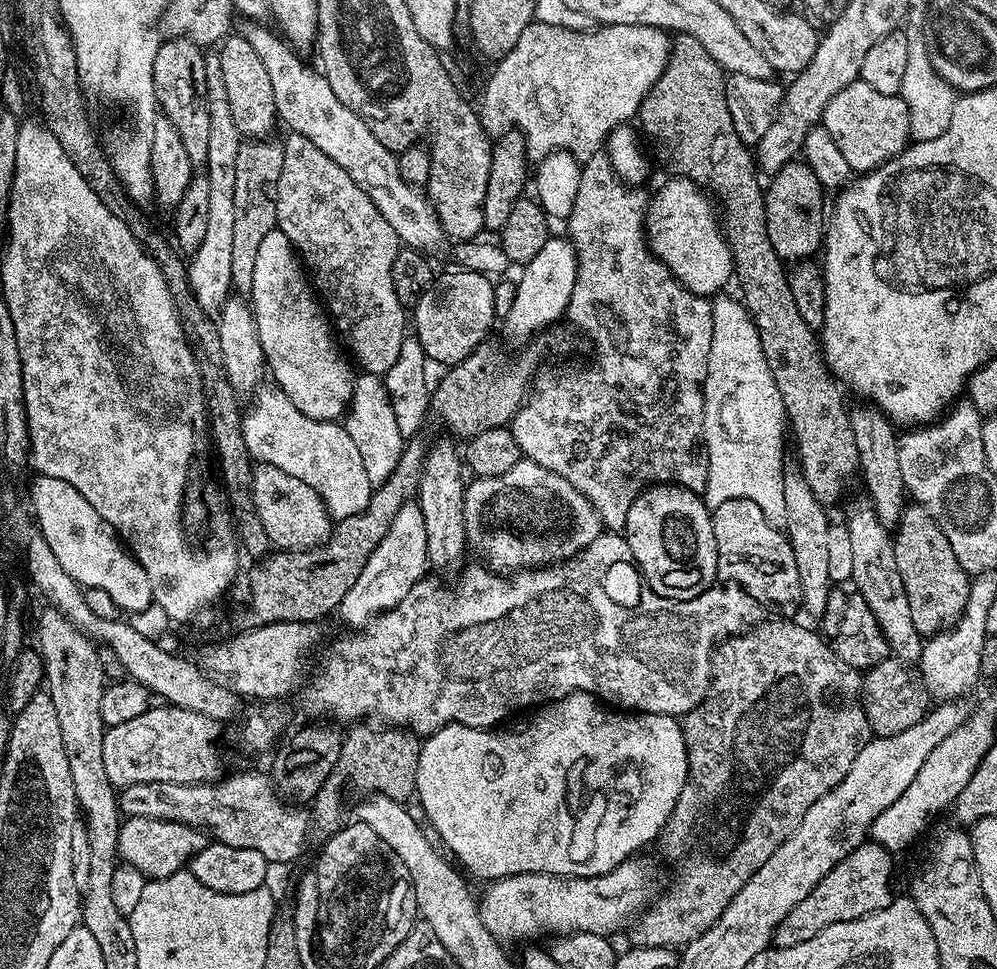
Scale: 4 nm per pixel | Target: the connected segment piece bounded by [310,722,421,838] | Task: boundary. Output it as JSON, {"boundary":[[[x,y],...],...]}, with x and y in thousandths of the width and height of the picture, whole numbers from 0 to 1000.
{"boundary":[[[358,745],[348,752],[343,774],[335,786],[335,795],[331,795],[331,803],[319,815],[311,831],[311,850],[314,856],[322,859],[322,864],[334,863],[346,849],[345,833],[352,826],[360,827],[362,824],[386,821],[391,826],[409,828],[417,821],[419,811],[419,782],[421,781],[422,765],[414,756],[396,749],[380,749],[372,751],[372,746]]]}

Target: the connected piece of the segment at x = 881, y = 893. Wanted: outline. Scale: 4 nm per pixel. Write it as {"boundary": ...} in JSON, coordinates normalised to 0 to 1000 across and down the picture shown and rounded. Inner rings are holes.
{"boundary":[[[868,869],[862,871],[853,881],[849,881],[849,885],[845,885],[845,894],[841,894],[841,898],[837,898],[837,902],[832,902],[830,912],[825,912],[824,918],[830,927],[830,935],[835,935],[837,943],[845,947],[845,951],[853,951],[860,949],[866,945],[872,945],[875,941],[885,939],[897,927],[895,921],[895,888],[896,880],[890,879],[886,873],[878,869]]]}

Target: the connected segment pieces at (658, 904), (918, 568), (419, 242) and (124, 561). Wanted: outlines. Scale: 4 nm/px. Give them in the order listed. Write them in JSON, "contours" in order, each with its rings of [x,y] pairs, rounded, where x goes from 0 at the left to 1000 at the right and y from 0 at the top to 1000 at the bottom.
{"contours":[[[[797,639],[794,640],[774,640],[771,644],[762,642],[740,656],[731,656],[714,675],[714,696],[720,702],[722,698],[722,707],[719,710],[717,707],[712,717],[699,731],[684,740],[686,765],[690,775],[690,806],[686,808],[686,814],[672,840],[669,852],[662,858],[660,864],[662,879],[674,891],[678,901],[674,904],[674,913],[663,925],[661,922],[646,938],[641,948],[633,955],[633,973],[639,978],[682,980],[686,975],[696,972],[696,968],[708,964],[708,960],[721,947],[724,939],[732,935],[736,923],[740,923],[740,918],[744,918],[744,914],[748,914],[748,910],[752,910],[752,906],[760,902],[768,885],[772,885],[772,881],[776,881],[776,877],[780,877],[780,873],[784,873],[784,869],[788,869],[788,865],[792,865],[792,861],[800,857],[800,848],[804,848],[808,836],[812,836],[812,832],[816,832],[816,828],[820,828],[824,819],[837,815],[837,811],[841,811],[841,807],[849,803],[849,795],[857,791],[857,782],[861,782],[861,774],[872,763],[873,752],[867,736],[864,695],[860,690],[844,685],[839,680],[838,672],[832,668],[831,662],[829,665],[821,656],[821,651],[808,648]]],[[[912,519],[903,531],[902,541],[898,542],[897,576],[901,576],[901,589],[905,591],[905,601],[909,604],[909,617],[913,617],[913,638],[917,638],[917,650],[921,650],[924,657],[930,658],[958,648],[969,630],[975,599],[965,588],[961,576],[957,576],[957,568],[953,559],[949,559],[949,551],[945,551],[941,539],[933,535],[933,530],[929,530],[927,523],[921,519]]],[[[253,25],[249,28],[245,36],[259,60],[266,65],[280,127],[286,128],[292,138],[311,142],[327,163],[339,167],[339,171],[343,171],[343,175],[347,175],[347,180],[351,180],[351,184],[369,201],[371,208],[375,208],[383,225],[395,233],[395,241],[399,241],[406,257],[424,262],[439,259],[447,251],[447,245],[437,218],[421,194],[413,194],[404,188],[398,158],[383,151],[383,147],[371,138],[371,130],[367,130],[367,126],[363,126],[363,122],[359,122],[359,118],[349,109],[343,108],[325,76],[320,71],[312,72],[306,68],[304,61],[280,36],[263,29],[265,27]]],[[[42,490],[35,494],[30,528],[66,592],[84,609],[93,607],[110,613],[121,633],[151,628],[154,620],[150,596],[146,596],[146,588],[142,588],[135,574],[128,569],[116,546],[108,542],[102,530],[98,530],[98,526],[94,526],[94,522],[90,522],[90,518],[86,518],[86,514],[82,514],[68,497]]]]}

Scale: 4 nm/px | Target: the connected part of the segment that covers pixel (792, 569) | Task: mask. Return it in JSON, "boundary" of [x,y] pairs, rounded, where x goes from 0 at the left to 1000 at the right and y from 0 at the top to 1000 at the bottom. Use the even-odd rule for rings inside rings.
{"boundary":[[[751,516],[724,518],[724,522],[713,525],[712,531],[720,568],[719,595],[743,607],[764,625],[770,622],[774,627],[797,628],[802,622],[802,602],[789,552]]]}

